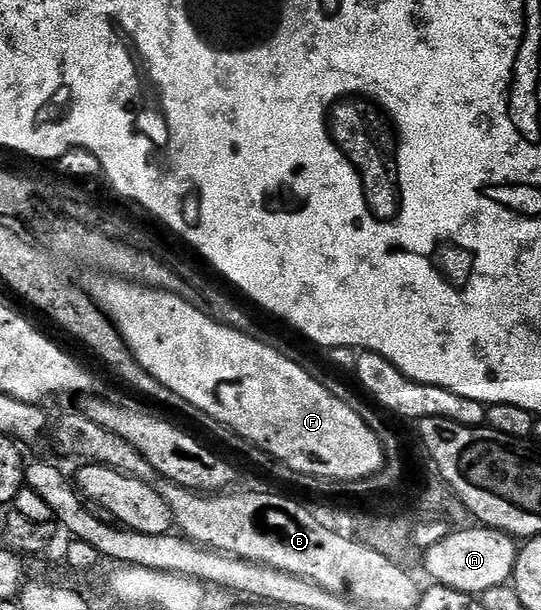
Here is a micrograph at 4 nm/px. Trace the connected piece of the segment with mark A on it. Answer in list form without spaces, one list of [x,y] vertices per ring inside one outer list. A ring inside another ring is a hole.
[[[475,527],[464,528],[461,532],[449,531],[442,542],[434,542],[434,546],[423,549],[424,564],[439,587],[481,594],[480,592],[492,592],[504,583],[507,585],[513,579],[518,553],[517,541],[507,532],[500,532],[496,528]]]

